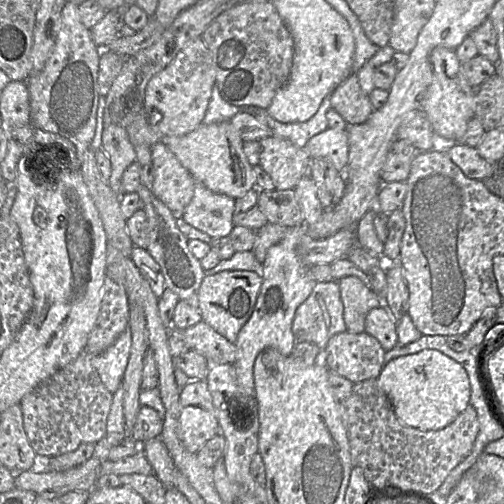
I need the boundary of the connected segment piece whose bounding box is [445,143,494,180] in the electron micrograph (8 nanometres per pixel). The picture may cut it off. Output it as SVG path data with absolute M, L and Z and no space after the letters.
M457 143L445 150L468 178L483 180L492 176L494 165L483 159L475 147Z

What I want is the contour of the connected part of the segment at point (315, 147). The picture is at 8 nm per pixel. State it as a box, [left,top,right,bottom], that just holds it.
[302,128,349,173]

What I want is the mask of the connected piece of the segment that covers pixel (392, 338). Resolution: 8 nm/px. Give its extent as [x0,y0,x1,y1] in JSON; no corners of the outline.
[365,304,398,351]

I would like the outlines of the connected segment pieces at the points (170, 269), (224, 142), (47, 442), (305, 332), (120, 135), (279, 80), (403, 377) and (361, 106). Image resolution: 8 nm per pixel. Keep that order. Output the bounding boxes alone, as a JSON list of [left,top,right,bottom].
[[135,183,205,309],[163,121,256,199],[20,351,113,458],[292,281,347,350],[102,123,136,196],[202,2,294,109],[377,349,471,431],[331,73,375,124]]

